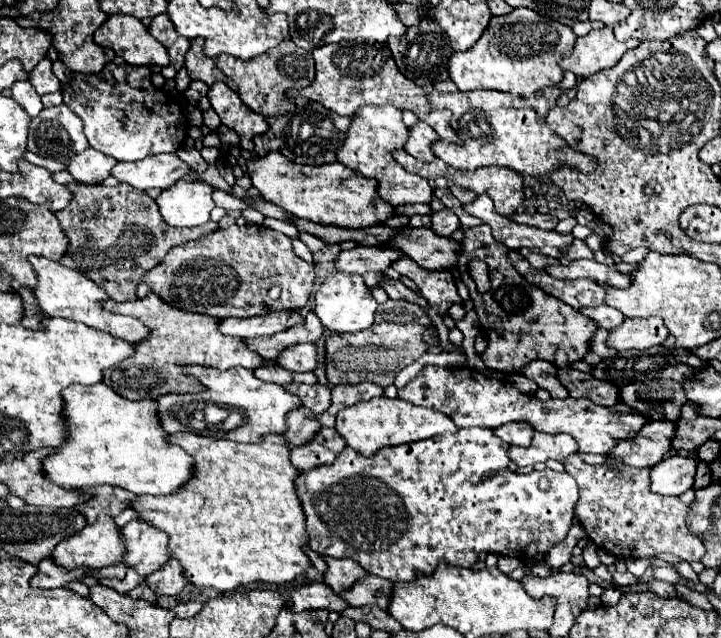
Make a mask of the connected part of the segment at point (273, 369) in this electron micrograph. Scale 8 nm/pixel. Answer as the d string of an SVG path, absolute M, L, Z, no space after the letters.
M265 364L253 370L253 374L265 382L277 382L277 384L289 384L289 382L305 382L305 384L315 384L317 378L313 372L307 374L291 374L285 368L279 368L275 364Z

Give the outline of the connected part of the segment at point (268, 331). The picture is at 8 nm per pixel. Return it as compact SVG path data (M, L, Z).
M273 312L273 314L261 314L257 318L225 318L219 324L219 332L233 338L255 338L255 336L271 336L275 332L281 332L285 328L291 328L301 320L295 312Z

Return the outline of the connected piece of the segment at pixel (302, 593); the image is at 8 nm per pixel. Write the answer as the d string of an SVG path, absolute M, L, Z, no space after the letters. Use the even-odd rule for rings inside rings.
M311 582L305 586L299 586L291 592L291 610L293 612L305 612L305 610L319 610L327 608L331 612L341 612L347 608L345 600L341 600L333 590L323 582Z

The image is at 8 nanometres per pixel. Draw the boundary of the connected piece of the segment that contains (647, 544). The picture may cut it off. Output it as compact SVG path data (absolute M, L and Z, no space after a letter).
M571 454L565 458L565 472L571 474L579 484L579 502L575 506L575 516L579 518L581 526L587 530L589 538L605 552L613 556L627 558L651 558L661 552L671 552L685 562L699 562L705 554L705 546L697 536L693 536L687 528L687 514L689 506L683 504L675 496L657 496L649 490L649 468L629 468L625 464L607 462L603 466L589 466L585 464L579 454Z

